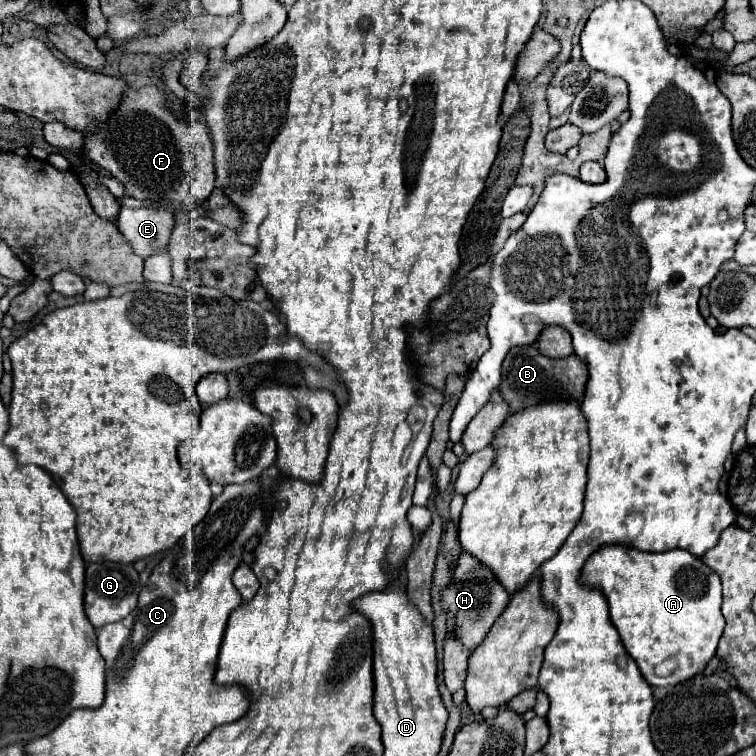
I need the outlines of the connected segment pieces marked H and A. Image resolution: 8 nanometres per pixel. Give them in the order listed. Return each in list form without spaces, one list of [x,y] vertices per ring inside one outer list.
[[[460,550],[456,566],[452,568],[452,578],[442,590],[440,602],[448,614],[448,628],[460,628],[460,640],[464,640],[464,644],[474,650],[488,634],[488,628],[492,628],[492,624],[500,618],[500,612],[504,612],[508,606],[510,594],[504,592],[502,584],[498,584],[496,576],[492,576],[492,570],[476,562],[476,556]]]
[[[608,544],[598,548],[586,560],[580,582],[588,588],[600,590],[606,596],[612,624],[616,626],[626,652],[636,660],[644,680],[650,686],[684,682],[694,674],[700,674],[716,654],[716,646],[724,630],[724,618],[720,612],[722,586],[716,572],[712,572],[698,556],[686,550],[650,554],[624,544]]]

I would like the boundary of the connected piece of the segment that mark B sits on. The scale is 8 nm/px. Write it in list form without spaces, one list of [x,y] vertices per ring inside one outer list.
[[[534,344],[528,346],[516,346],[508,352],[502,364],[502,384],[500,392],[510,404],[510,412],[516,412],[520,408],[550,402],[550,400],[576,400],[582,402],[584,398],[584,384],[586,384],[588,372],[586,364],[576,358],[574,354],[568,358],[552,360],[548,356],[542,356]]]

